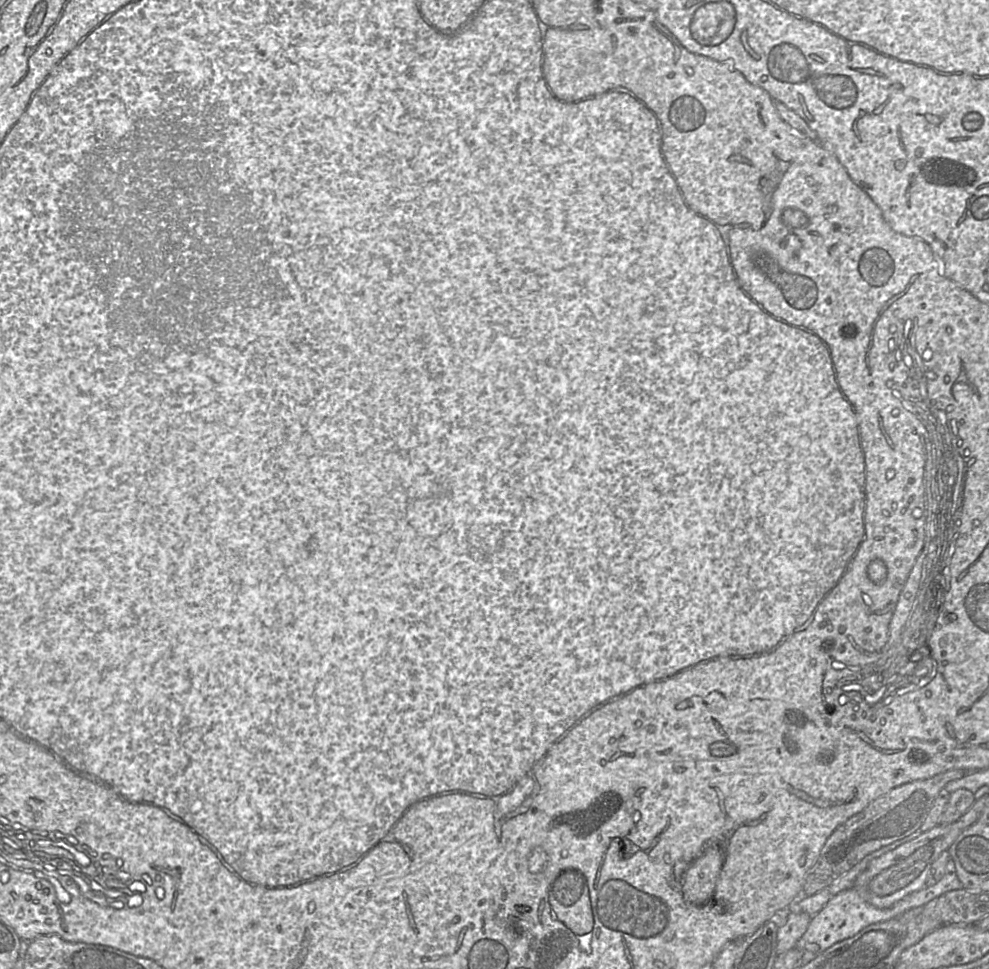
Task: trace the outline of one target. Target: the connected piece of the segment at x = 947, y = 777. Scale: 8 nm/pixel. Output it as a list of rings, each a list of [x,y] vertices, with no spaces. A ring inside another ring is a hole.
[[[953,769],[931,778],[905,783],[893,788],[850,817],[838,826],[825,842],[817,861],[806,874],[802,895],[811,896],[827,888],[837,877],[848,872],[870,853],[918,830],[939,792],[946,784],[962,778],[968,772],[973,771]]]

